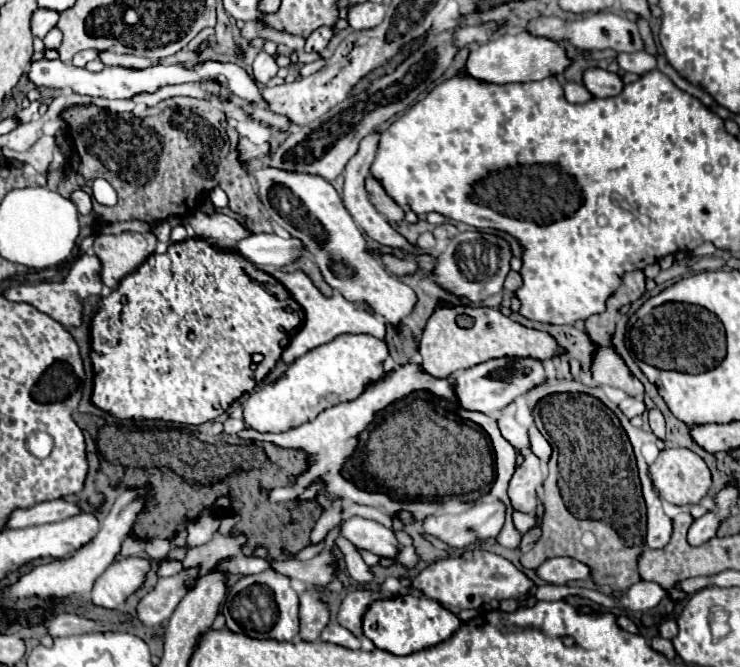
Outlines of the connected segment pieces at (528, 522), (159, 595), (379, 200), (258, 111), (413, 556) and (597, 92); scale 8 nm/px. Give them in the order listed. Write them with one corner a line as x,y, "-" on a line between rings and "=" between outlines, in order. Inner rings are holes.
531,513
531,515
517,515
517,517
515,517
515,525
517,525
517,529
519,529
521,533
529,531
535,523
537,523
537,515
535,515
535,513
=
195,569
189,571
179,571
173,577
161,577
157,587
147,593
139,605
137,605
137,613
143,625
161,625
167,623
175,611
175,607
179,605
179,601
183,599
183,595
187,593
187,583
191,583
197,577
=
373,175
367,177
365,187
367,187
367,193
369,193
369,201
373,203
375,209
379,209
379,213
383,213
391,223
403,221
403,209
385,193
383,185
=
249,103
249,107
253,109
249,117
253,121
257,121
265,129
271,129
271,131
289,131
289,127
293,125
287,117
277,115
277,113
271,113
269,109
265,109
265,107
257,105
257,103
=
405,547
401,553
399,553
399,557
397,557
397,561
401,563
401,565
405,565
405,567
415,567
415,563
419,561
419,555
415,553
415,549
413,547
=
587,69
583,75
583,83
593,93
593,97
613,97
623,91
623,81
617,73
609,73
605,69

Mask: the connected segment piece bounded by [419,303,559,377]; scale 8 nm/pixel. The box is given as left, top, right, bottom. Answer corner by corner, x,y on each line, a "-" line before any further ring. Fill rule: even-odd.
439,303
425,325
419,351
423,357
421,365
423,369
427,369
427,373
435,377
449,377
457,369
473,367
497,357
535,357
547,361
551,353
559,353
559,345
555,345
555,341
551,341
547,333
523,327
513,319
505,317
499,309
469,307
469,305
445,307
443,303
-
461,313
467,313
475,319
475,325
471,329
461,329
455,323
455,317

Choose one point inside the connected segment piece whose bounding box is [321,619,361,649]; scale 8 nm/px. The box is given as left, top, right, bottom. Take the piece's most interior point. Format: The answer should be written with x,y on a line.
333,633

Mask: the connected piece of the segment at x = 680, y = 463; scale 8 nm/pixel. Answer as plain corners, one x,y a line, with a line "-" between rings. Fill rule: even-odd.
663,449
655,463
649,465
649,475
659,497
673,505
695,505
699,503
711,487
711,473
707,463
689,449

